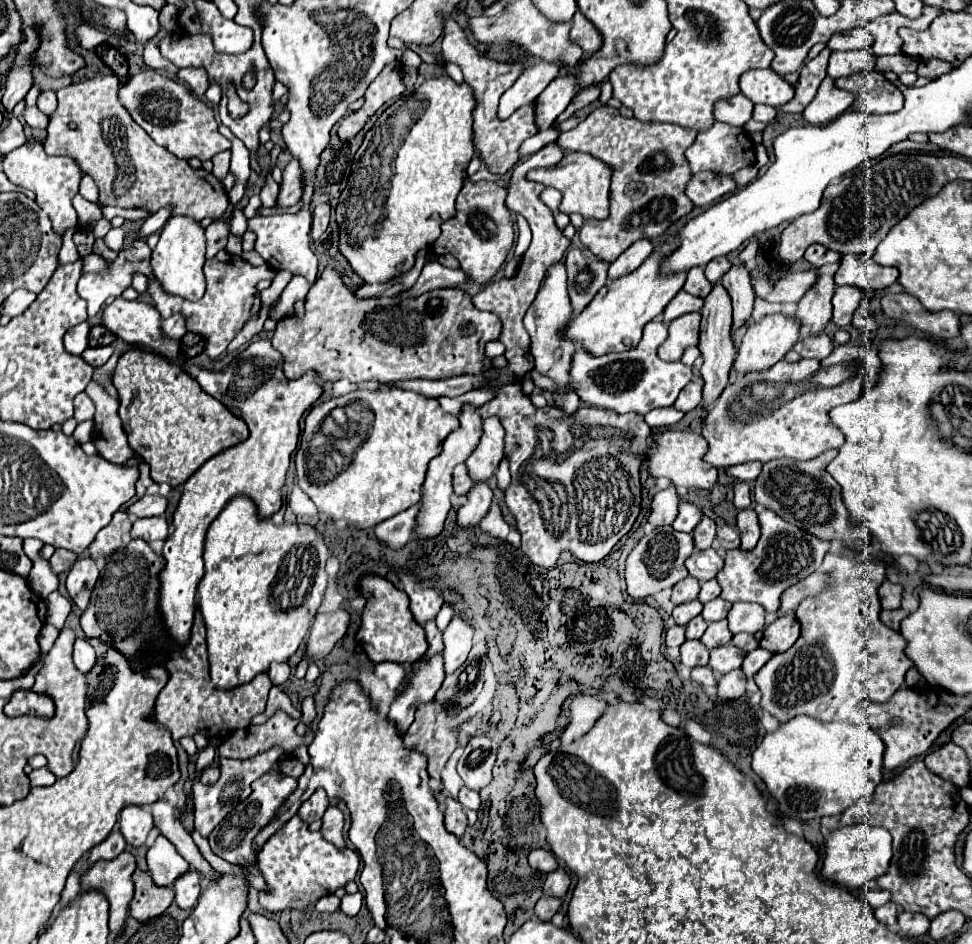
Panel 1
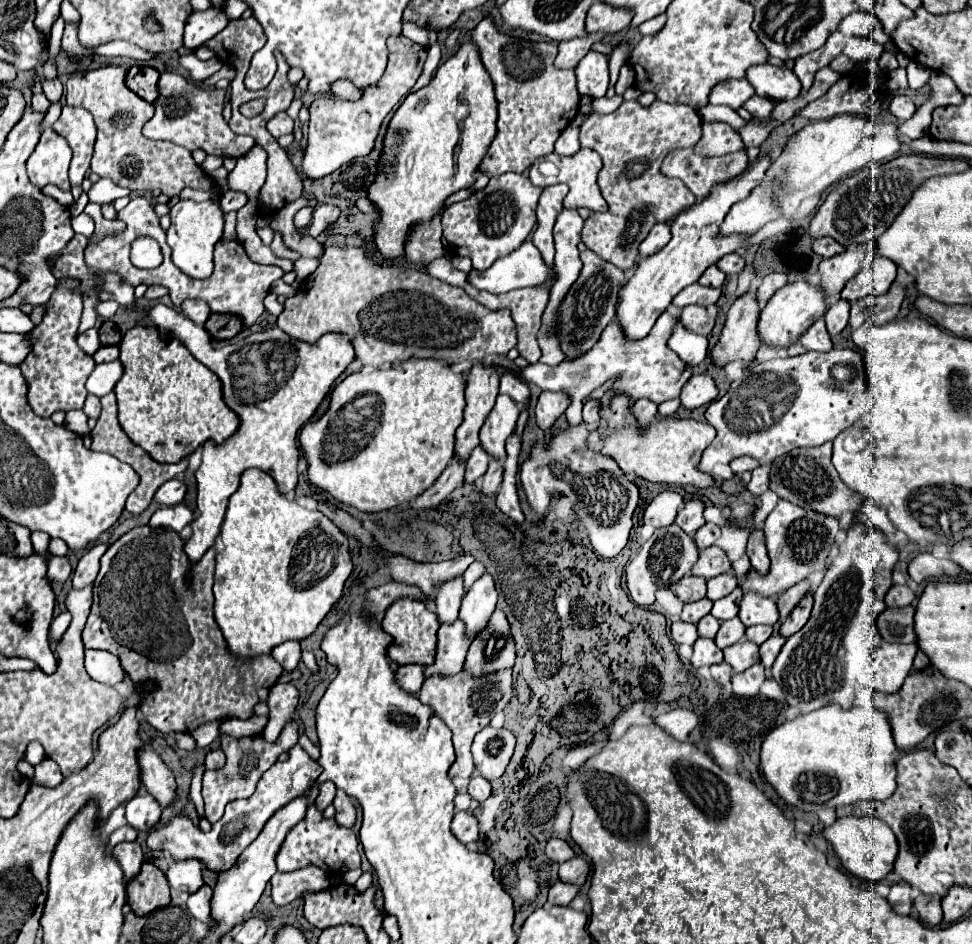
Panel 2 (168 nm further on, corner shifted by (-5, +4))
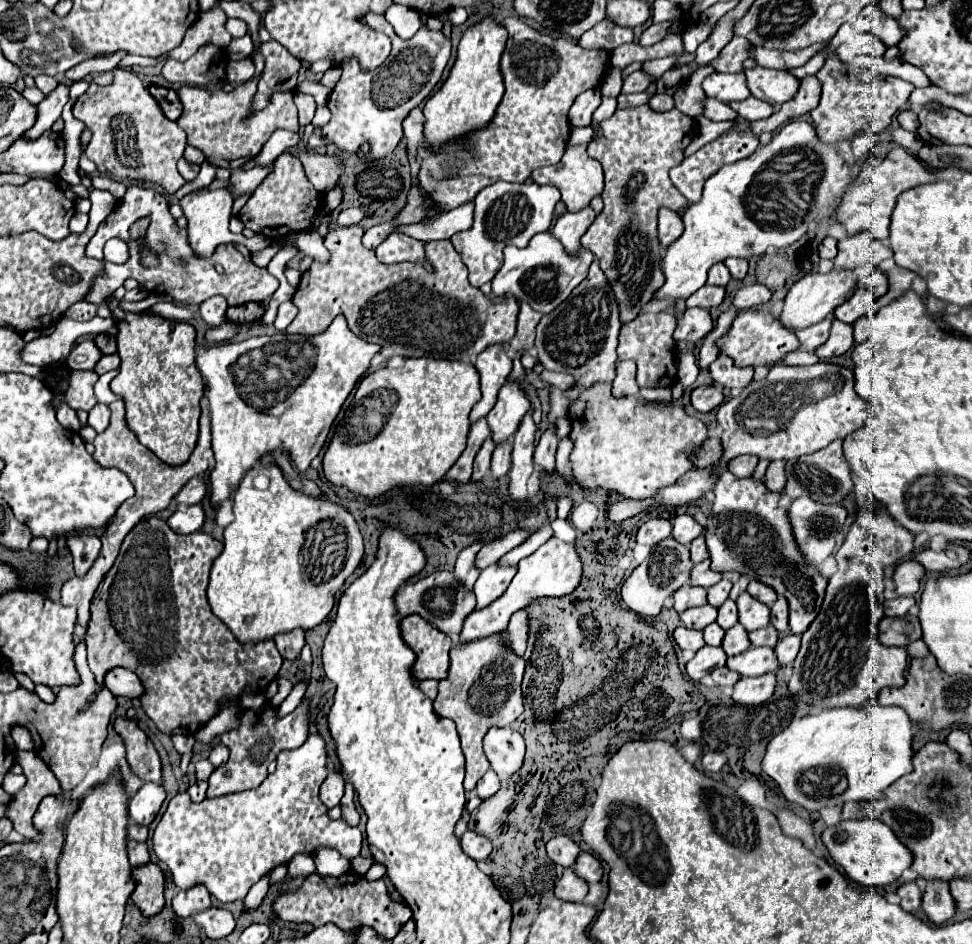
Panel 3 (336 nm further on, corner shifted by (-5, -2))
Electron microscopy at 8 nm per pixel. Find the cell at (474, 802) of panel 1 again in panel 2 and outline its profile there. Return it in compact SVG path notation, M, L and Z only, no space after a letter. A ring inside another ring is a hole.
M472 776L472 778L470 778L468 794L470 794L474 800L484 802L484 800L490 796L490 792L492 792L492 786L490 786L490 782L488 782L486 778L482 778L482 776Z

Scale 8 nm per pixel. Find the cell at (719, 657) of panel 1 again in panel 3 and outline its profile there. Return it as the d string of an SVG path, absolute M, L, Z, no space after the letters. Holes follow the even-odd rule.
M748 648L742 654L730 656L726 666L734 672L738 672L740 676L760 676L766 672L776 670L778 662L776 662L776 654L772 648Z

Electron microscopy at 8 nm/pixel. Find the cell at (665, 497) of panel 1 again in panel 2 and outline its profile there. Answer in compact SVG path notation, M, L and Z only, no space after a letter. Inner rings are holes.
M666 490L666 492L660 492L644 510L644 524L652 524L654 528L664 528L664 526L670 526L674 524L674 518L678 514L678 510L684 506L682 502L682 496L672 492L672 490Z

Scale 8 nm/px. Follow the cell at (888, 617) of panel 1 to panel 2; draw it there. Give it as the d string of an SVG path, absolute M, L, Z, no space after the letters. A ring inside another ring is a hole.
M914 606L904 608L886 608L876 620L878 632L888 642L914 642Z

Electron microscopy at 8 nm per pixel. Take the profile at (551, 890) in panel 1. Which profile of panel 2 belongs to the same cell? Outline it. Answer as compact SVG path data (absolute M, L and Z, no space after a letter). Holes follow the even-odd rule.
M576 856L564 864L560 864L560 880L564 882L572 882L572 884L578 884L582 886L590 874L590 862L582 856Z

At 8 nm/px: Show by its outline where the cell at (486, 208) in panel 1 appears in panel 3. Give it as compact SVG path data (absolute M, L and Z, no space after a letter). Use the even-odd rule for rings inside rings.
M496 182L486 186L476 196L476 210L474 210L474 224L472 228L458 232L450 238L456 252L462 256L468 272L470 284L480 288L482 284L490 282L498 268L502 266L502 250L504 246L520 246L524 248L530 238L538 232L546 232L554 218L554 204L560 200L560 192L556 186L540 186L536 182L512 184L512 182Z

